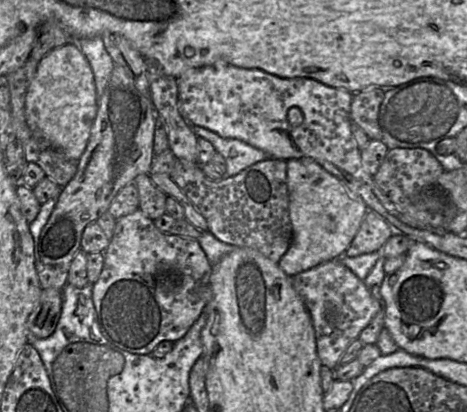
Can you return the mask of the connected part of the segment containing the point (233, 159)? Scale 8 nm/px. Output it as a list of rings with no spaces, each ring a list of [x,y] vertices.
[[[192,126],[192,130],[198,138],[201,137],[210,142],[215,150],[224,157],[226,161],[225,178],[235,176],[257,162],[269,158],[264,151],[241,140],[223,138],[200,126]]]

